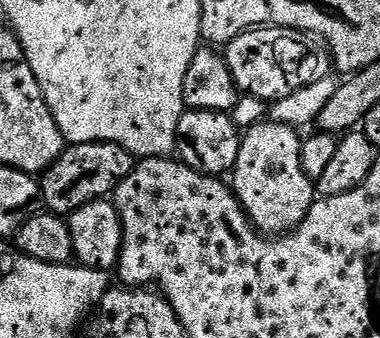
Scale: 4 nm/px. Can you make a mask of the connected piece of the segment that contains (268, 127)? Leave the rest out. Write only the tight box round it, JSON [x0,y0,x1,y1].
[230,122,314,238]

